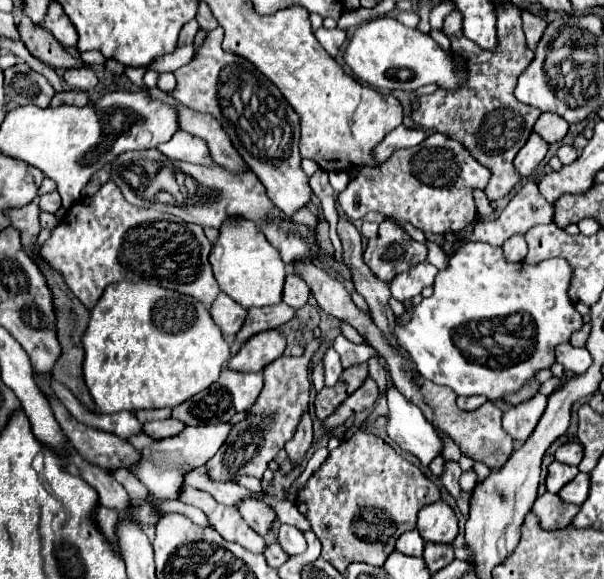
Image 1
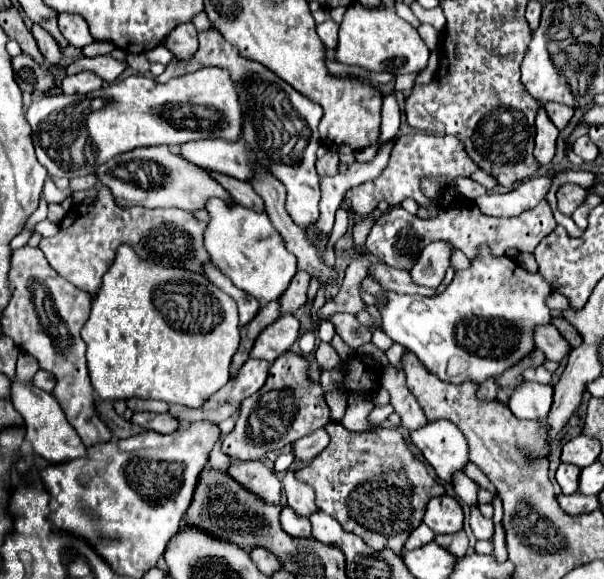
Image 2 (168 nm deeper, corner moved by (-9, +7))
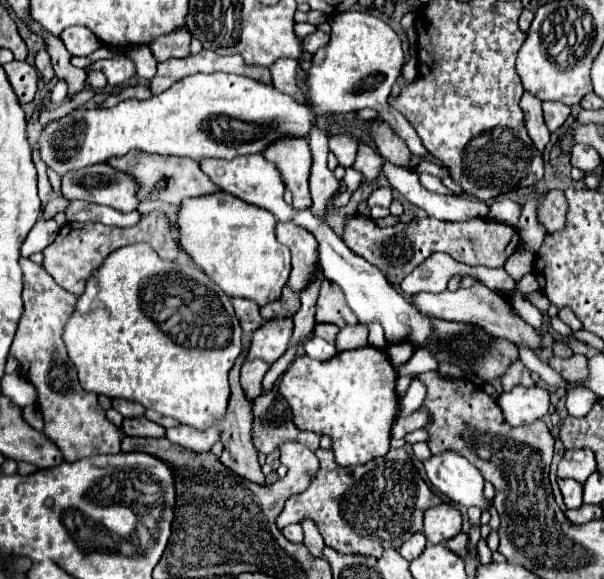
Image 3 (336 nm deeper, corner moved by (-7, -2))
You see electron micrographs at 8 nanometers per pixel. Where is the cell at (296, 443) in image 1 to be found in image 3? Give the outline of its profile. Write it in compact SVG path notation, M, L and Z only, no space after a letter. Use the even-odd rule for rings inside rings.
M305 517L303 521L301 521L301 527L303 527L303 533L305 533L305 547L313 553L313 555L321 555L321 551L323 551L323 547L325 547L325 541L323 541L323 537L321 537L321 533L319 533L319 527L317 527L317 523L315 521L311 521L309 517Z

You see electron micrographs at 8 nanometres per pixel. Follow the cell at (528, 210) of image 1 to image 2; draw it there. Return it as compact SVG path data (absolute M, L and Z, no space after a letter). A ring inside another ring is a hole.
M543 200L533 210L527 210L515 218L493 218L483 216L475 204L467 204L467 208L449 208L439 210L435 218L419 218L409 214L407 210L393 208L387 214L383 214L375 226L371 228L367 236L367 252L379 256L385 264L393 268L411 268L419 252L425 248L425 244L435 240L449 240L459 248L469 260L475 260L479 256L479 246L487 246L493 256L503 256L507 248L517 248L521 252L533 252L535 246L555 228L555 218L551 214L549 204ZM409 258L409 260L405 260Z

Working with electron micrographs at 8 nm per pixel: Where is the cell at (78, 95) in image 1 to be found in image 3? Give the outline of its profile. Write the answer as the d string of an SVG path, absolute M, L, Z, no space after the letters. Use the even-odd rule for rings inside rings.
M91 71L87 75L87 81L85 81L85 89L93 89L93 91L103 91L107 87L107 81L105 81L105 75L103 73L97 73L97 71Z

